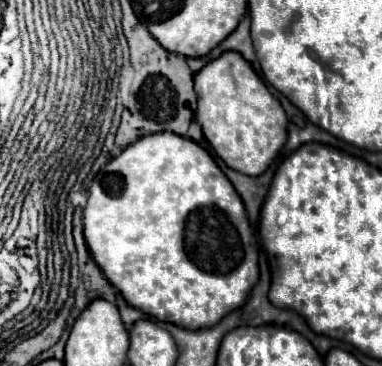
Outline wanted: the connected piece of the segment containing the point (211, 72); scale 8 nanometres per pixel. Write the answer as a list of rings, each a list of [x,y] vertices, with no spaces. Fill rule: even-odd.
[[[225,52],[217,60],[209,62],[201,72],[195,74],[195,92],[197,92],[197,114],[195,120],[201,124],[203,134],[207,142],[213,146],[215,154],[233,170],[247,174],[247,176],[259,176],[263,174],[277,152],[287,142],[287,116],[279,104],[277,98],[271,96],[263,80],[255,74],[251,64],[237,52]]]

